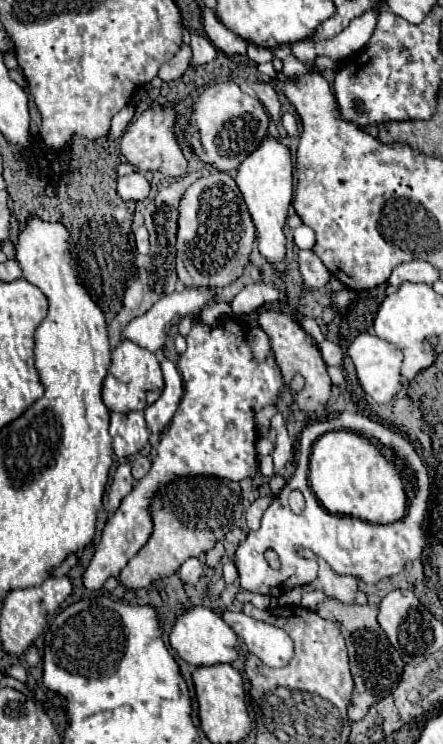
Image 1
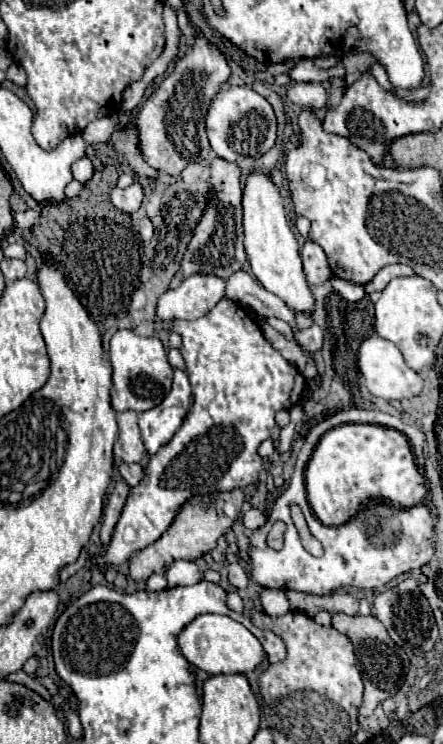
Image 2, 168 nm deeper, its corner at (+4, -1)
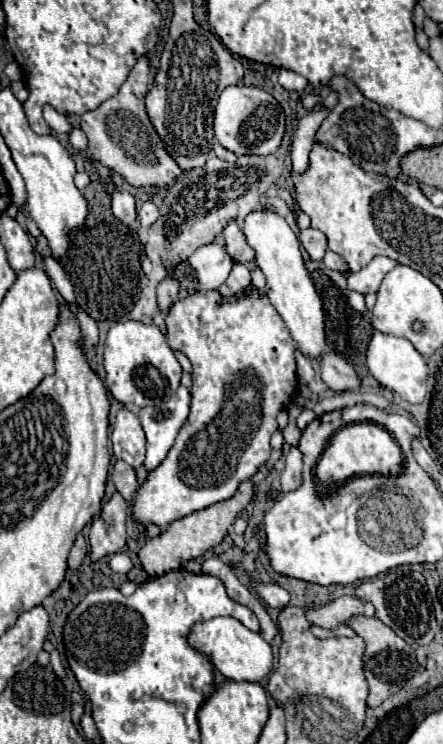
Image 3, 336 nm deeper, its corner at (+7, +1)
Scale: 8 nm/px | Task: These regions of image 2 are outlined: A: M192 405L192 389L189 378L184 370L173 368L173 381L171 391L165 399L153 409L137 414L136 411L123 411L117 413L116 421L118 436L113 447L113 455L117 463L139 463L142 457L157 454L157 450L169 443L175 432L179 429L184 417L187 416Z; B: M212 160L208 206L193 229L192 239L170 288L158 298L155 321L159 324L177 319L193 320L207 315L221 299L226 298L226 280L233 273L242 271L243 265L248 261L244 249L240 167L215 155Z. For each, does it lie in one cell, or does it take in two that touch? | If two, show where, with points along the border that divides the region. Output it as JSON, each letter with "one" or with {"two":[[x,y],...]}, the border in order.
{"A":{"two":[[138,414],[137,425],[146,452]]},"B":{"two":[[225,280],[214,274],[195,273],[187,276],[176,287],[169,288]]}}

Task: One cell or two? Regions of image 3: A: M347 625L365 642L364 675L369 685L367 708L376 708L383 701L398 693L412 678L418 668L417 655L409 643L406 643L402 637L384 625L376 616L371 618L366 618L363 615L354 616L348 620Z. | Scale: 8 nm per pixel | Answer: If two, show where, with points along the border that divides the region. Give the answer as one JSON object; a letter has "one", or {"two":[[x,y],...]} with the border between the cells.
{"A":"one"}

